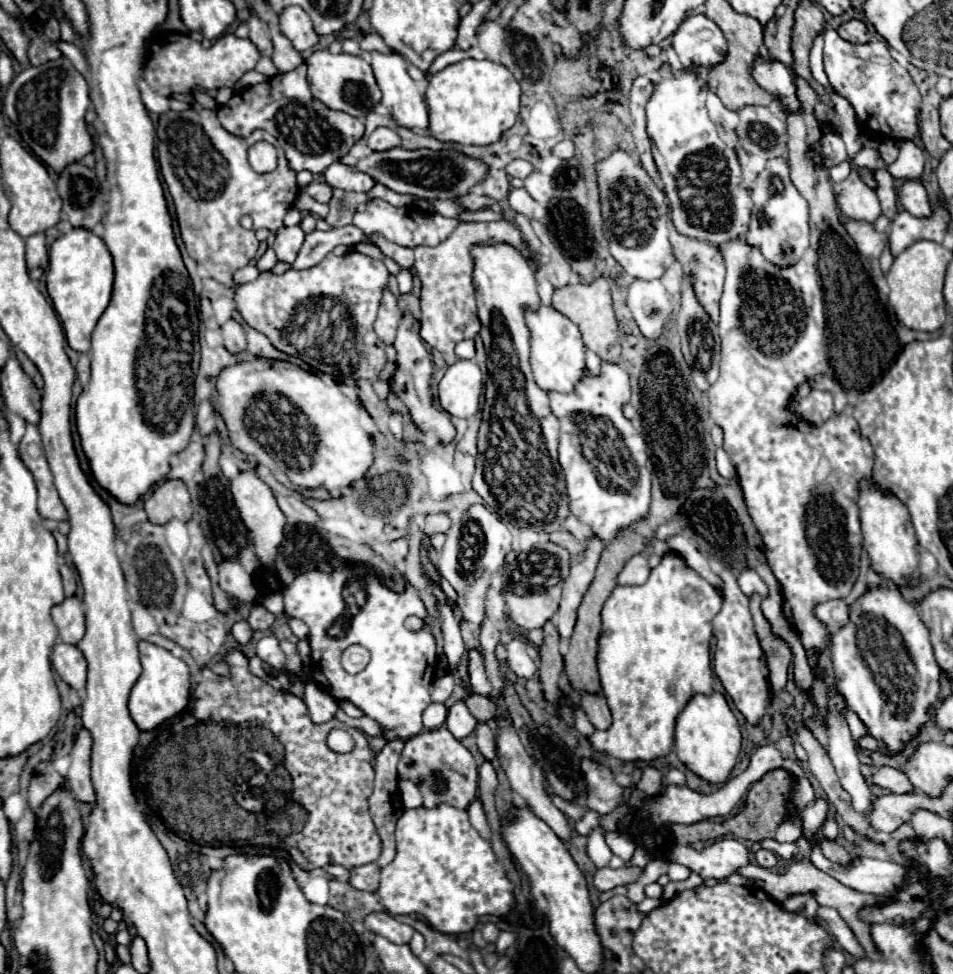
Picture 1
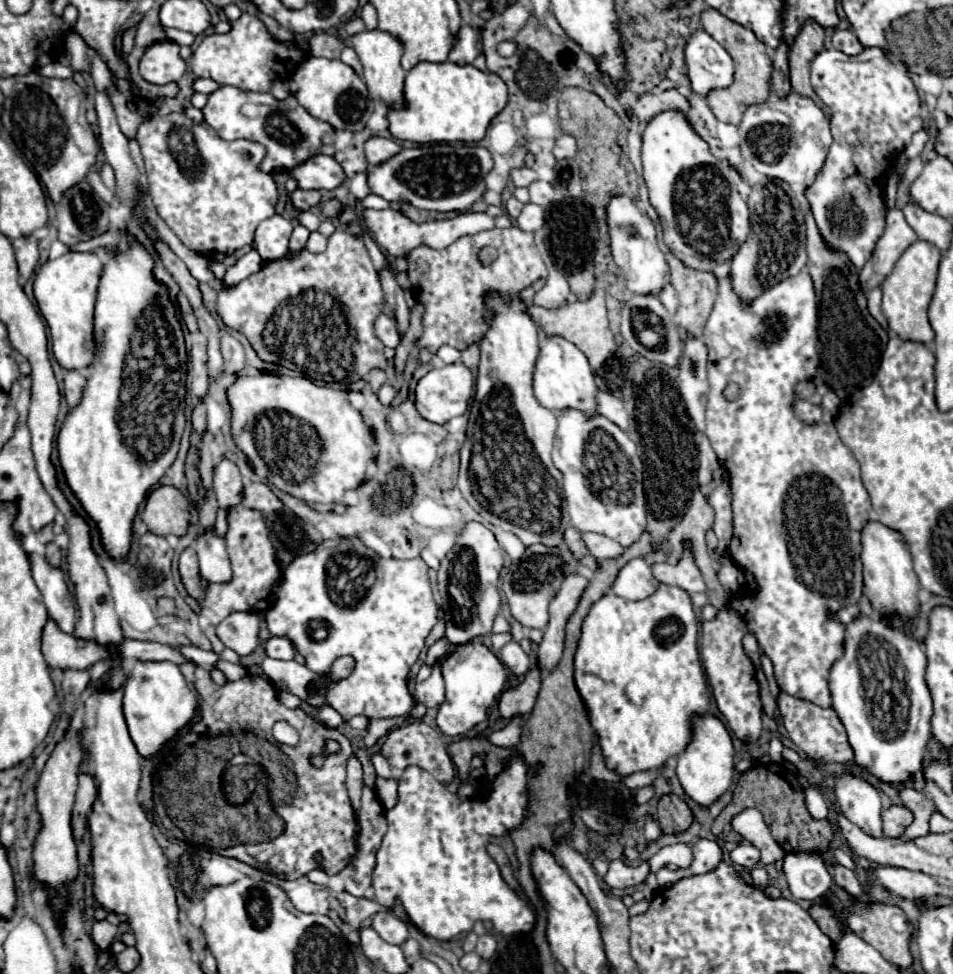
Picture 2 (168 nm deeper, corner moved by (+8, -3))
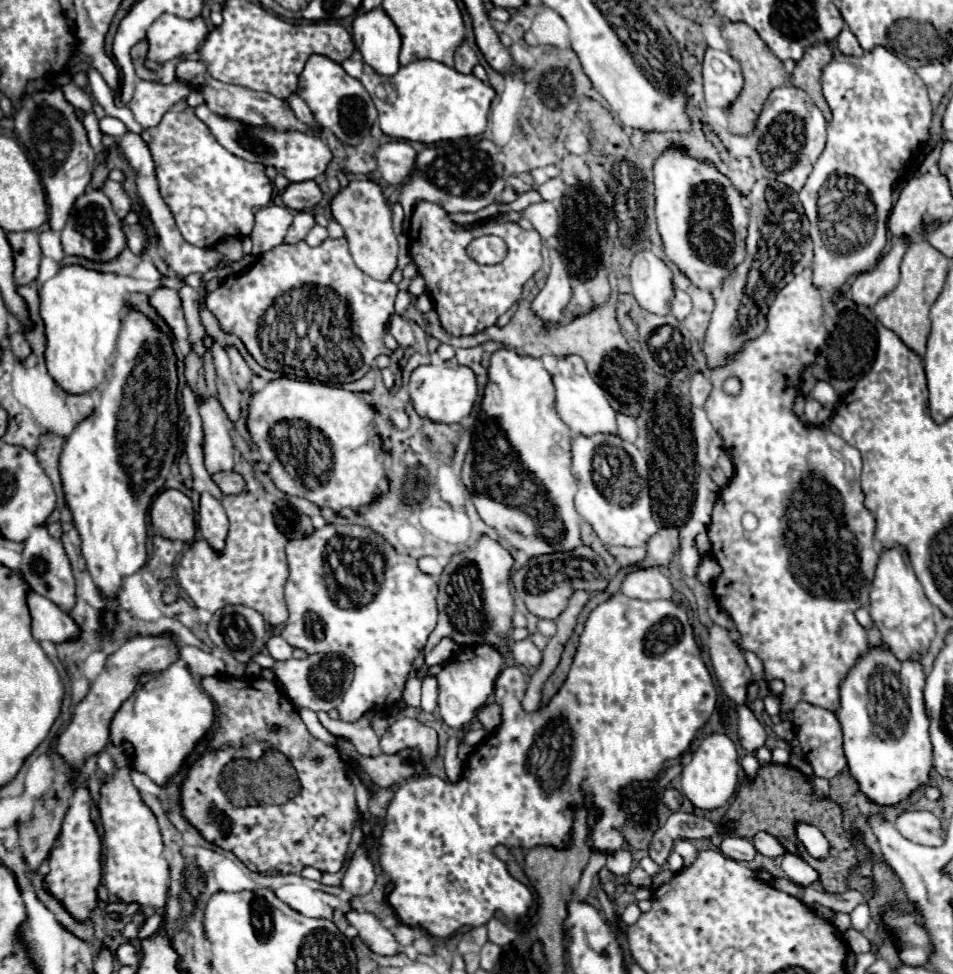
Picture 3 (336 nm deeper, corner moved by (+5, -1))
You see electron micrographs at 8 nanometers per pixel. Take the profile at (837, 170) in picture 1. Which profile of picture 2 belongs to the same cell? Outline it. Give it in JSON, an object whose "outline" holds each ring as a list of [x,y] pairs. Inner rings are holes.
{"outline":[[[789,92],[785,98],[769,98],[769,102],[747,108],[741,124],[741,154],[757,172],[779,178],[787,184],[807,184],[815,180],[831,146],[829,120],[811,98]]]}

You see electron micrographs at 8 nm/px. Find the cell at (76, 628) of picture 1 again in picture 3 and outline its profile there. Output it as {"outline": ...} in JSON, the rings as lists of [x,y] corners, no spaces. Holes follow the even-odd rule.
{"outline":[[[38,526],[28,540],[24,542],[24,552],[22,552],[22,564],[20,564],[20,572],[26,578],[26,582],[30,584],[30,588],[38,594],[42,594],[44,598],[52,600],[60,610],[70,612],[76,604],[76,596],[74,596],[74,576],[72,576],[72,568],[68,562],[68,556],[64,554],[62,542],[52,538],[46,530],[46,526]]]}

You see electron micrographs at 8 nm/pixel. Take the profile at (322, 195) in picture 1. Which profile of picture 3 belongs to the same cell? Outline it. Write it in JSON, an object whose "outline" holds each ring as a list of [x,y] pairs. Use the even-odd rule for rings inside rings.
{"outline":[[[314,180],[312,182],[292,182],[282,192],[282,200],[290,210],[296,210],[296,212],[312,210],[322,200],[322,190]]]}

